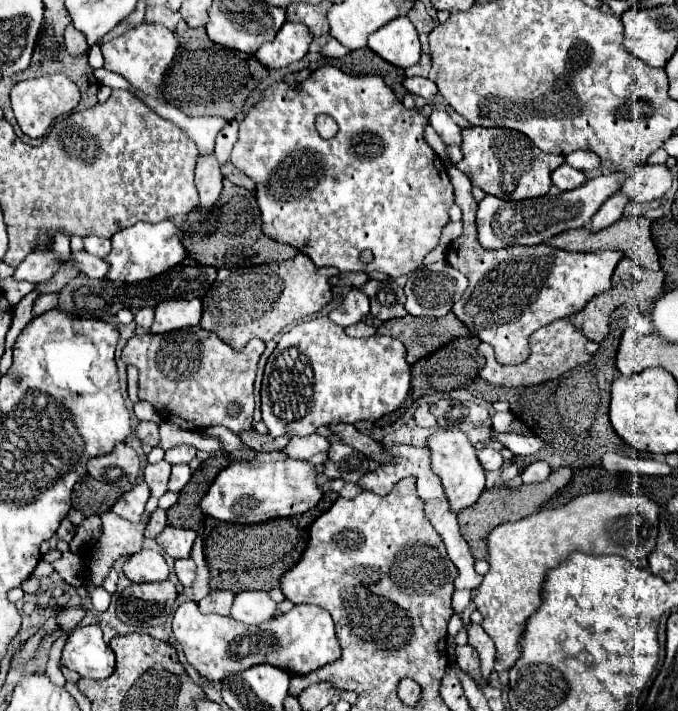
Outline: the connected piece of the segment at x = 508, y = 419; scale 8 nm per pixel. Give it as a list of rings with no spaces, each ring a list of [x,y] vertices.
[[[498,412],[492,416],[492,428],[496,432],[508,432],[508,426],[512,424],[512,420],[514,420],[512,412]]]

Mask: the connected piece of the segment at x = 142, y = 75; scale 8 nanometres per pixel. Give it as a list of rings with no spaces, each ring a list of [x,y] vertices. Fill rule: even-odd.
[[[140,24],[134,30],[128,30],[126,34],[112,38],[100,46],[102,56],[104,56],[104,68],[110,72],[122,74],[136,90],[142,90],[146,94],[152,94],[160,98],[160,82],[170,66],[172,58],[176,56],[178,42],[172,30],[164,28],[162,24]]]

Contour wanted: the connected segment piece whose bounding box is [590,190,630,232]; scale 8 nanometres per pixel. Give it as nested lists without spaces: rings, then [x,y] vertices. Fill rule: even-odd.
[[[618,190],[616,194],[612,194],[612,198],[608,198],[608,200],[600,206],[600,210],[594,214],[592,224],[590,224],[590,230],[592,230],[592,232],[602,230],[602,228],[614,224],[616,220],[620,220],[622,210],[624,210],[624,206],[626,206],[628,202],[630,202],[630,200],[624,198],[624,192],[622,192],[622,190]]]

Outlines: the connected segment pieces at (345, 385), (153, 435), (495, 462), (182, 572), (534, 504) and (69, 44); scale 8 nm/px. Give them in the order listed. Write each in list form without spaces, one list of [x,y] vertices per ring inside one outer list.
[[[312,318],[296,324],[290,332],[282,334],[278,346],[270,354],[262,380],[262,420],[268,426],[270,436],[308,436],[322,424],[358,420],[376,422],[384,414],[398,410],[410,386],[410,366],[406,362],[404,344],[390,336],[350,338],[342,326],[330,318]]]
[[[140,422],[136,426],[136,438],[142,444],[158,446],[158,424],[156,422]]]
[[[488,446],[476,450],[476,456],[478,456],[478,460],[480,460],[484,470],[500,470],[502,464],[504,464],[500,452],[494,450],[494,448],[488,448]]]
[[[190,558],[176,560],[174,562],[174,572],[176,572],[182,586],[190,586],[194,582],[194,576],[196,576],[196,564]]]
[[[558,468],[550,474],[548,480],[544,480],[542,484],[522,484],[518,488],[508,488],[508,486],[500,486],[500,488],[490,488],[484,490],[478,498],[476,504],[468,506],[468,510],[460,510],[458,514],[458,524],[460,524],[460,532],[464,536],[464,540],[468,542],[474,560],[484,560],[486,558],[486,538],[492,532],[492,528],[496,528],[498,524],[504,522],[514,522],[520,518],[526,518],[534,512],[540,510],[540,506],[550,500],[560,488],[564,488],[572,478],[572,470],[570,468]]]
[[[72,24],[64,32],[64,44],[66,44],[68,54],[72,54],[72,56],[80,56],[80,54],[84,54],[88,50],[84,34],[80,34],[78,30],[74,30]]]

